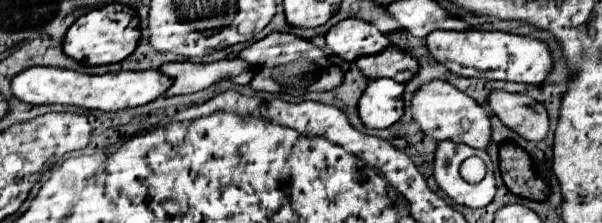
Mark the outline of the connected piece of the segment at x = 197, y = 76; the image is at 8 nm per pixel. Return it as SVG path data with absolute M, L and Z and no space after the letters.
M230 59L230 61L216 61L216 63L164 63L160 67L162 73L174 79L174 85L168 89L168 97L172 95L190 95L196 91L202 91L218 81L232 81L236 75L240 77L242 85L248 85L254 77L256 69L254 65L242 61L242 59Z

